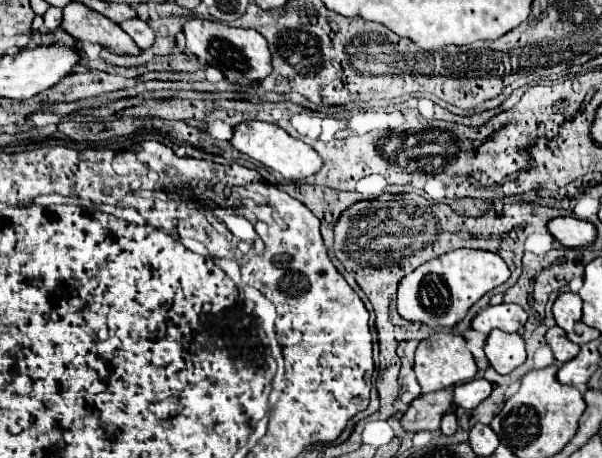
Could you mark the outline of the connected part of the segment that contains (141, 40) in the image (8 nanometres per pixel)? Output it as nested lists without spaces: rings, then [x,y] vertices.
[[[131,18],[127,22],[121,22],[121,28],[133,38],[133,42],[143,50],[149,48],[153,42],[153,30],[147,26],[147,22],[139,20],[139,18]]]

